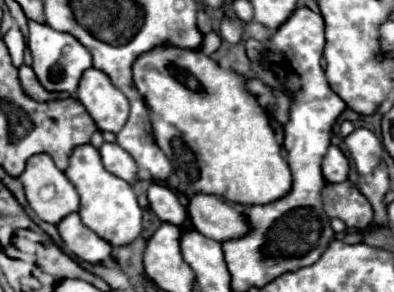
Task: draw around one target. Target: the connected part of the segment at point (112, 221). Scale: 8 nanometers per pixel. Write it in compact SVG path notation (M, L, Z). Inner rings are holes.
M93 144L75 146L65 174L81 198L79 216L87 228L91 228L97 236L101 236L103 240L107 240L113 246L129 244L131 240L135 240L139 236L143 212L139 208L135 192L129 182L121 182L121 178L117 178L105 170L105 166L101 162L101 154Z

